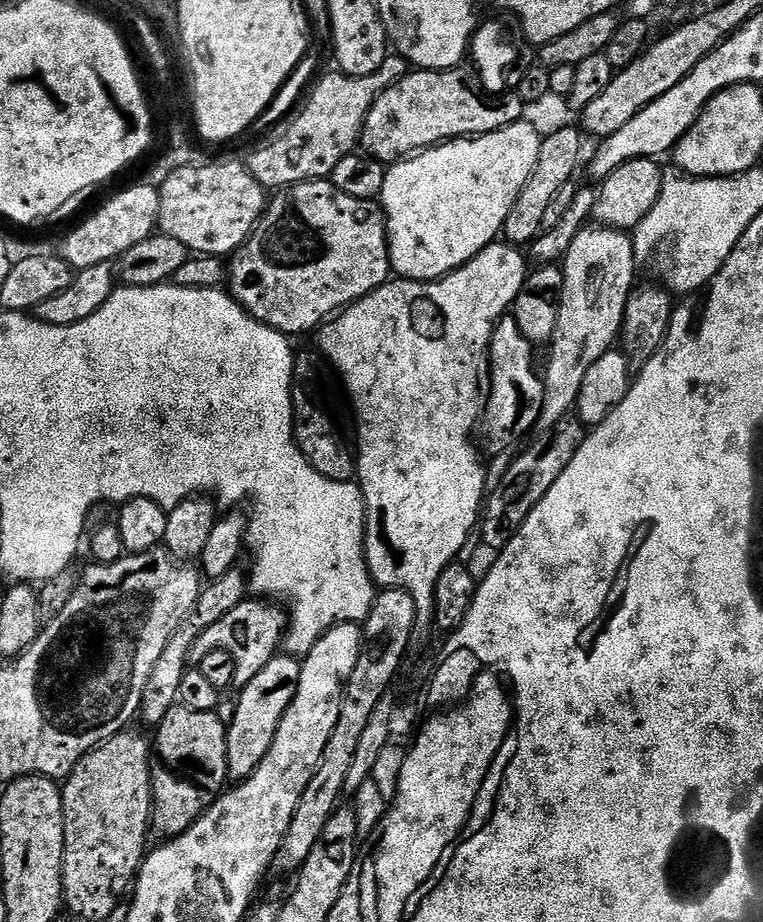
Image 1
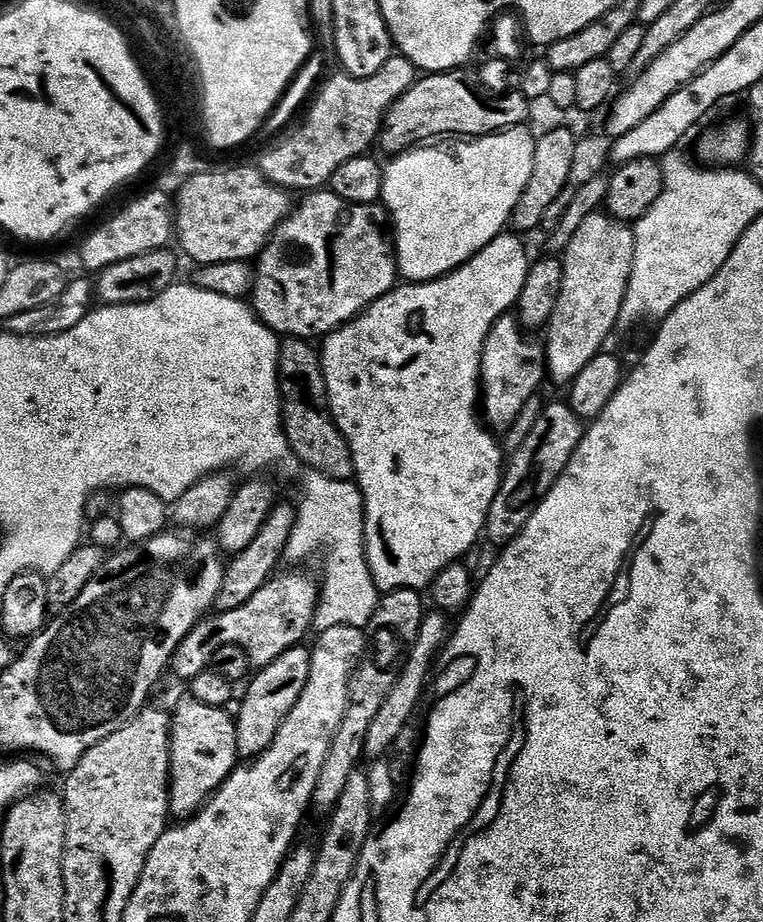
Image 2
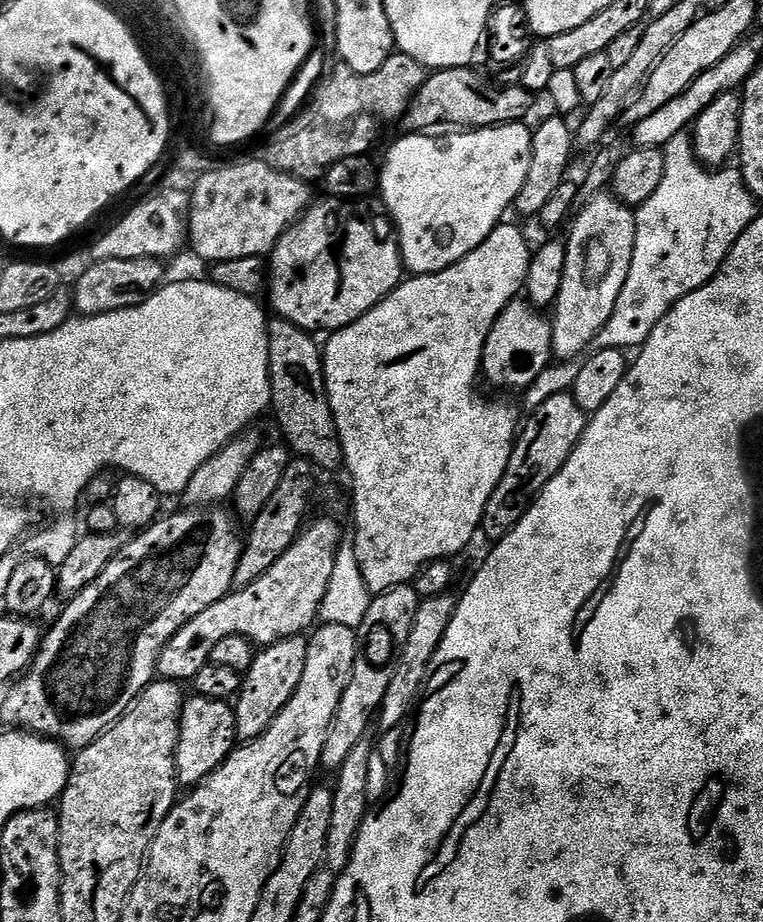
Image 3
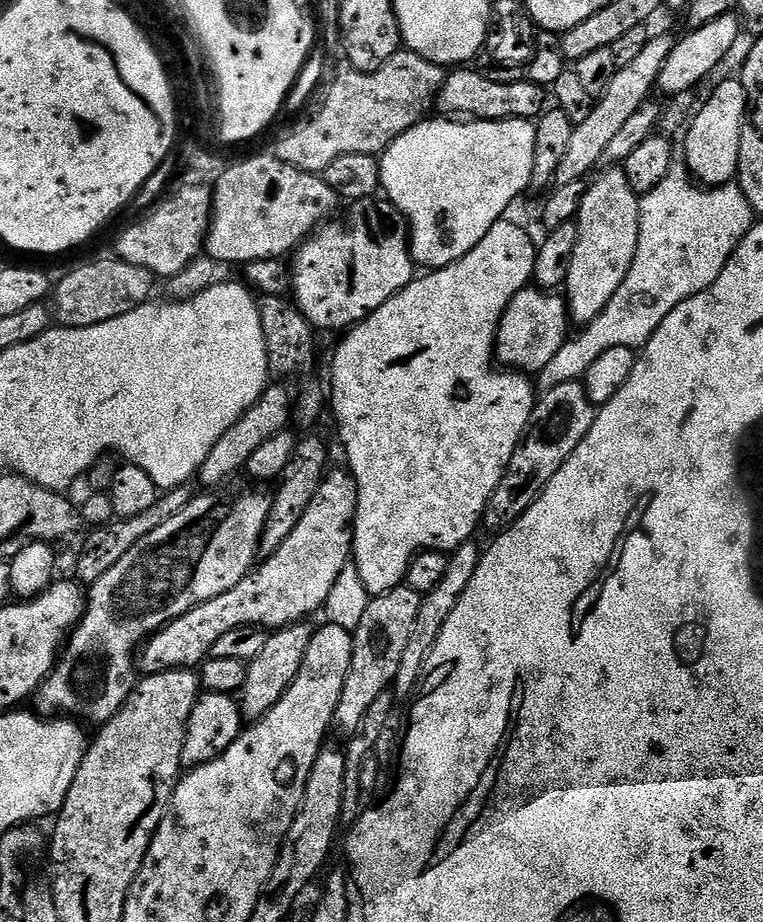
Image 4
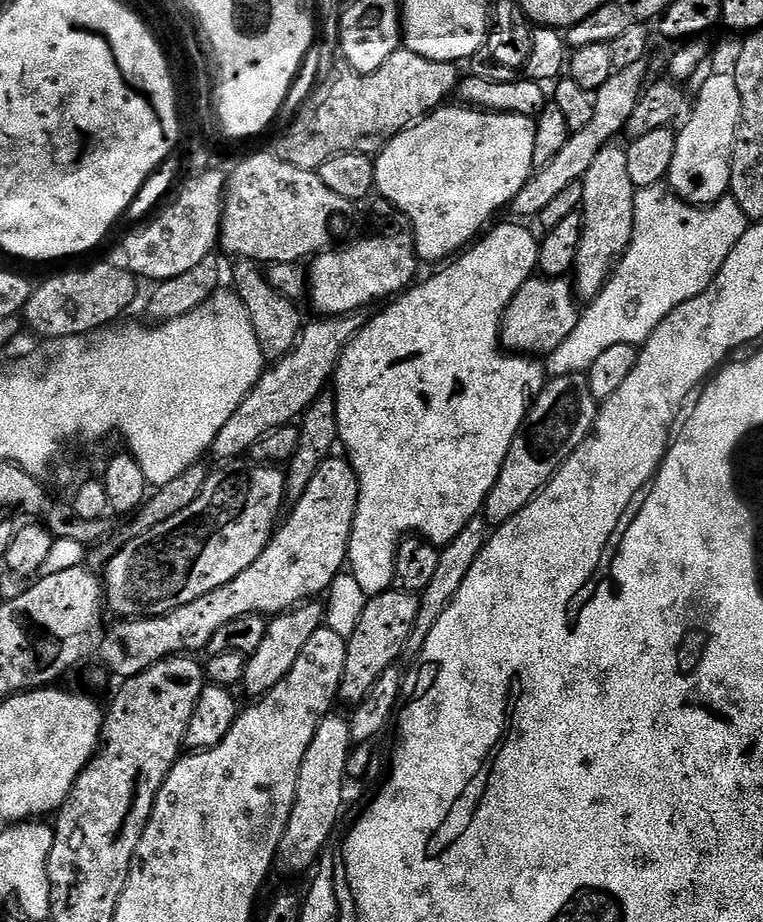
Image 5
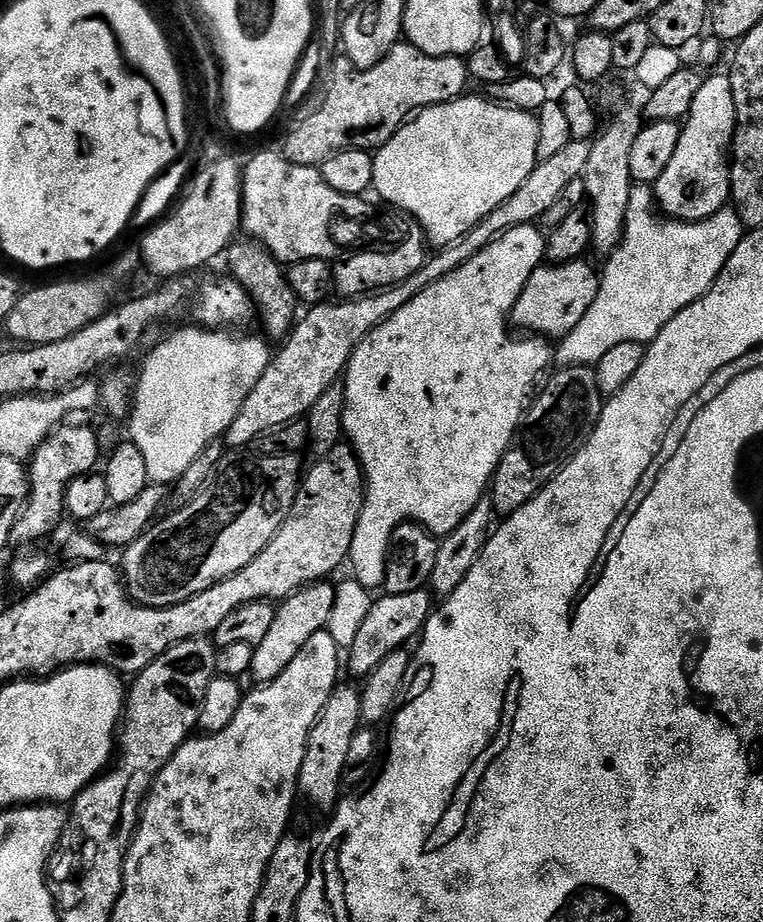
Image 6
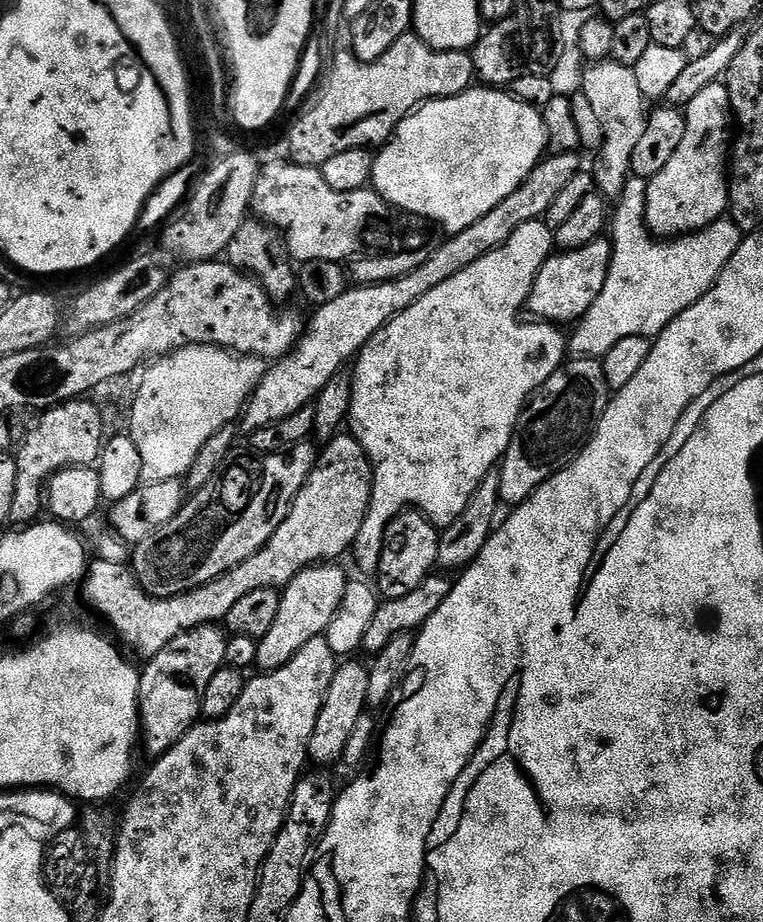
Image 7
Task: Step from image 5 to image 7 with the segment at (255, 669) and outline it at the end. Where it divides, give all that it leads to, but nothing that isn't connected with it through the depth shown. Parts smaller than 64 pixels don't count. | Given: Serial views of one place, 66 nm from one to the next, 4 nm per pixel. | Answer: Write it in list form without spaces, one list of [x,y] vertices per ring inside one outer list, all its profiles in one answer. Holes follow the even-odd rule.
[[[336,562],[313,564],[311,568],[297,574],[282,589],[278,615],[274,617],[270,631],[258,642],[255,667],[261,673],[273,672],[286,666],[286,662],[290,662],[290,658],[294,658],[294,654],[298,654],[298,650],[302,650],[302,646],[310,642],[310,638],[318,638],[327,633],[330,622],[334,622],[338,606],[342,606],[342,598],[350,582],[350,576],[347,576],[340,566]]]

